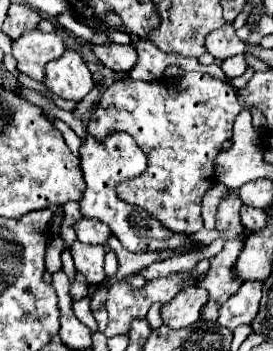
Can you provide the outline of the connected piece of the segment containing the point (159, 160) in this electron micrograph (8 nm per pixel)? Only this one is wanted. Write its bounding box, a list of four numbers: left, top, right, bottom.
[87,73,241,235]

